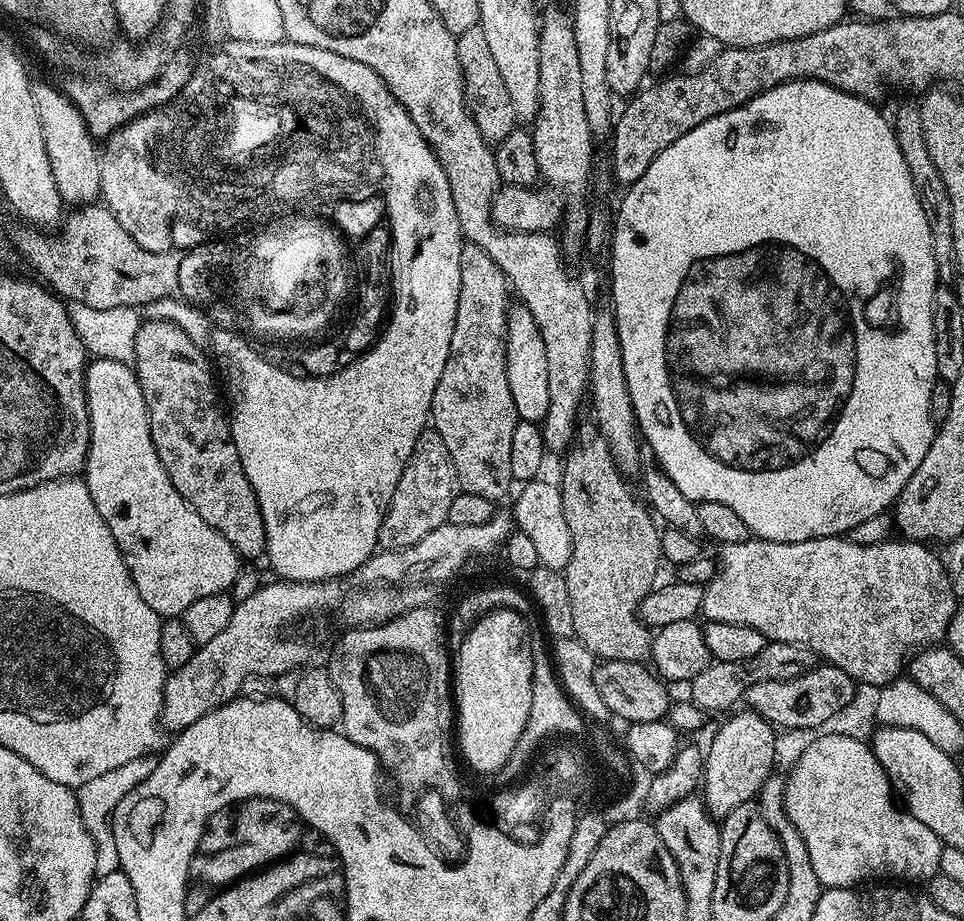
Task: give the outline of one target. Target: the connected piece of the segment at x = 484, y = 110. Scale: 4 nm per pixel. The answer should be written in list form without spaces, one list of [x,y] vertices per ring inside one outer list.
[[[480,27],[466,30],[456,37],[458,46],[458,66],[464,79],[464,101],[482,134],[482,138],[495,146],[506,138],[506,134],[518,127],[514,114],[514,102],[510,102],[510,93],[506,91],[506,82],[502,82],[502,73],[490,55],[490,46],[486,42],[486,34]]]

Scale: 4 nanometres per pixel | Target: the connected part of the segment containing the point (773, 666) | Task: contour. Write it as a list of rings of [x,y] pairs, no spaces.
[[[769,640],[766,646],[762,646],[762,651],[759,654],[754,654],[754,658],[746,658],[746,662],[717,660],[709,664],[706,670],[702,670],[702,674],[698,674],[690,682],[690,688],[692,688],[690,700],[702,708],[705,713],[724,711],[727,713],[743,701],[744,691],[750,686],[754,686],[754,682],[798,678],[809,672],[811,668],[815,668],[817,663],[817,653],[810,651],[806,646]]]

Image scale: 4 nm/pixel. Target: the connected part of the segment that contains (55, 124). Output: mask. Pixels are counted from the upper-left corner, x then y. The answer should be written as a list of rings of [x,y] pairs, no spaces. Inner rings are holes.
[[[55,88],[36,92],[38,114],[42,118],[42,138],[46,138],[46,152],[54,170],[54,184],[68,206],[87,206],[97,203],[100,194],[100,153],[97,141],[88,132],[86,122],[67,96]]]

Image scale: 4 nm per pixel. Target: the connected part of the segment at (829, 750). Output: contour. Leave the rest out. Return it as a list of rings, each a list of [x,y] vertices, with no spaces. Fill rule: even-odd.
[[[843,734],[817,735],[815,739],[805,746],[804,753],[797,758],[796,765],[792,768],[792,773],[787,773],[784,808],[788,811],[790,822],[794,822],[798,834],[802,834],[802,842],[806,842],[806,850],[810,850],[810,863],[814,865],[814,871],[818,873],[821,885],[824,888],[856,888],[863,885],[860,884],[863,880],[876,880],[872,882],[912,882],[908,880],[921,880],[921,882],[927,882],[937,875],[940,872],[940,859],[945,845],[940,843],[938,834],[934,834],[934,830],[930,830],[930,826],[922,826],[922,822],[918,822],[918,818],[914,818],[897,803],[894,799],[892,783],[888,781],[888,776],[882,770],[878,758],[874,758],[871,747],[863,740],[846,737]]]

